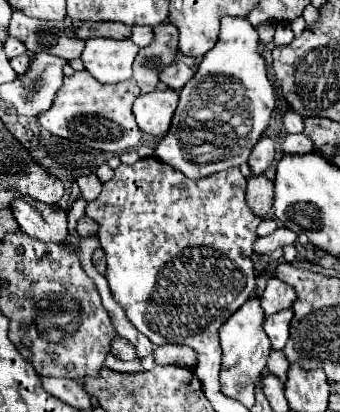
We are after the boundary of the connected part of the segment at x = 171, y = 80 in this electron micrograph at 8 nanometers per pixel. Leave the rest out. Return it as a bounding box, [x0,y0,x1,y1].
[162,63,194,91]

